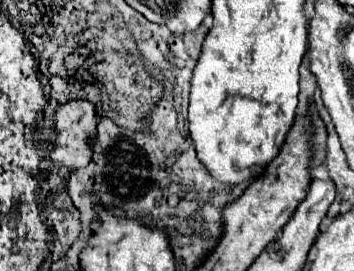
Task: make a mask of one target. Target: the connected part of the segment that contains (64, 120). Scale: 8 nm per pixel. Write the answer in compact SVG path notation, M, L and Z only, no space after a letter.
M68 101L54 113L56 137L50 159L56 167L80 169L92 159L88 141L96 135L96 111L88 101Z

